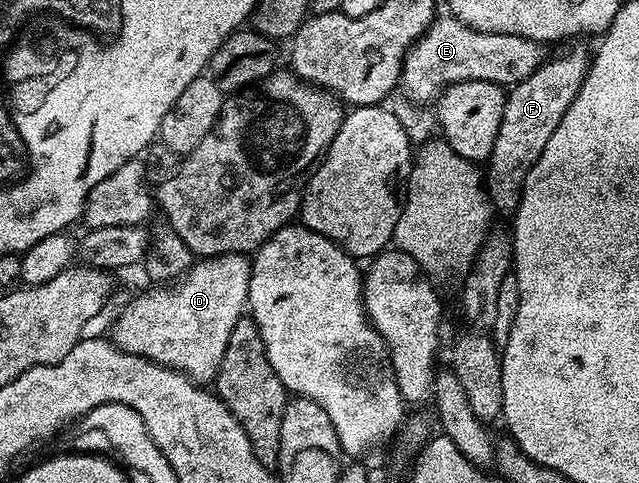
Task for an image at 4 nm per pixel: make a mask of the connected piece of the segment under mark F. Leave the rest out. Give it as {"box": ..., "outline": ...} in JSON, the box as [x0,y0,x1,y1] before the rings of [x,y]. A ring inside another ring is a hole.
{"box":[484,49,591,215],"outline":[[[570,49],[559,57],[553,57],[543,61],[540,68],[528,75],[528,79],[506,93],[504,119],[500,119],[500,131],[496,131],[492,155],[484,165],[484,188],[490,194],[490,204],[497,212],[499,209],[506,215],[518,210],[522,184],[528,171],[532,171],[536,159],[540,159],[548,139],[552,139],[552,131],[560,127],[564,111],[572,107],[572,99],[576,99],[586,78],[586,70],[590,68],[591,58],[588,53],[586,57],[582,49]]]}

